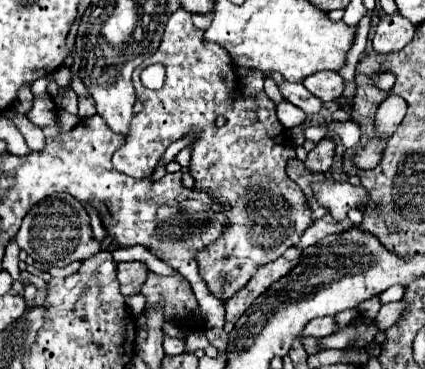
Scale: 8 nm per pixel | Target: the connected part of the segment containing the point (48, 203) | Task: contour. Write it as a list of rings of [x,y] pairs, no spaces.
[[[54,193],[34,205],[24,217],[22,227],[16,233],[16,241],[34,261],[56,267],[66,267],[72,261],[84,261],[100,251],[100,243],[94,239],[90,229],[88,211],[68,193]]]

